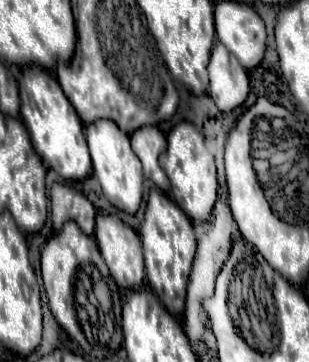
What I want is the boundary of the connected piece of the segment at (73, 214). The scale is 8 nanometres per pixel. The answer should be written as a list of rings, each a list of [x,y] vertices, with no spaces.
[[[54,183],[50,189],[50,203],[52,203],[52,221],[56,231],[66,221],[76,221],[84,233],[94,235],[96,209],[84,193],[64,183]]]

